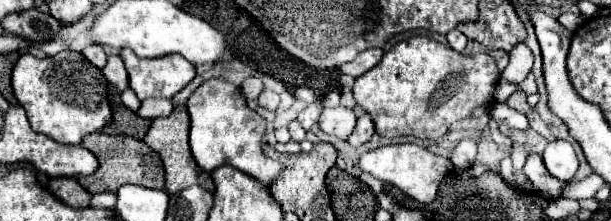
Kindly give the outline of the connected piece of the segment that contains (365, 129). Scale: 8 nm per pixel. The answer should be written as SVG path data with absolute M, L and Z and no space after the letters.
M366 113L366 115L358 117L356 127L354 127L354 131L350 133L350 137L348 137L346 141L348 141L352 147L360 147L360 145L364 145L366 141L370 141L372 135L374 135L374 123L372 123L370 115Z

